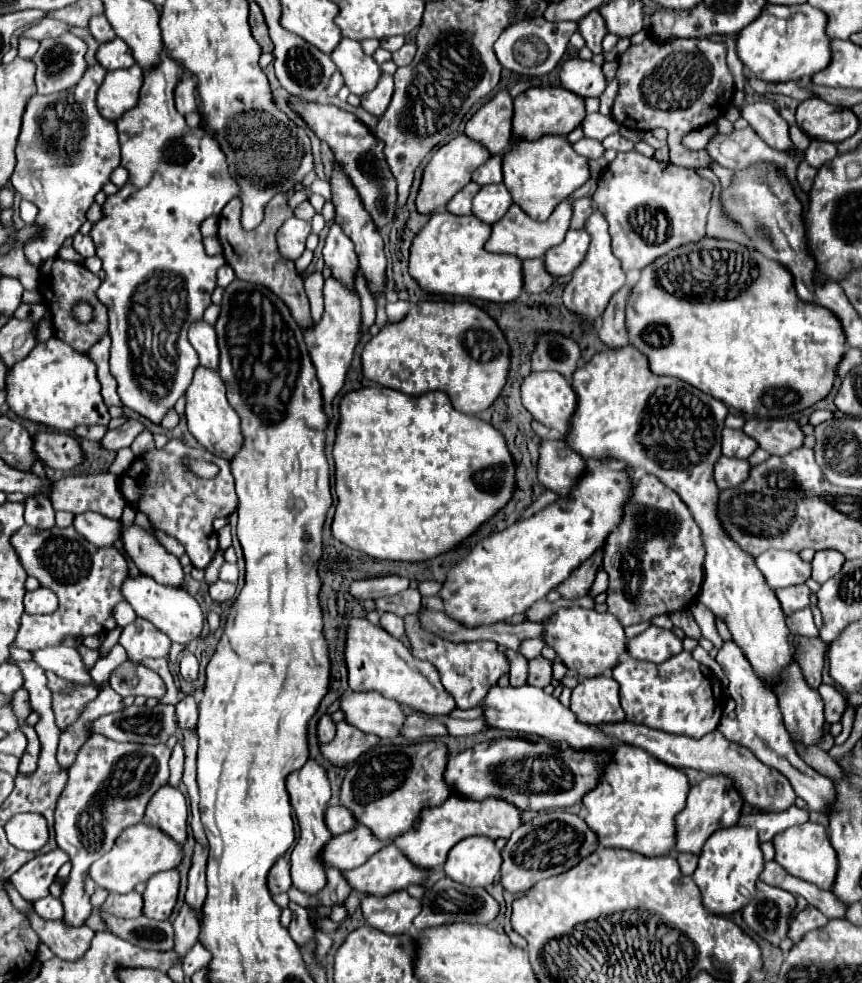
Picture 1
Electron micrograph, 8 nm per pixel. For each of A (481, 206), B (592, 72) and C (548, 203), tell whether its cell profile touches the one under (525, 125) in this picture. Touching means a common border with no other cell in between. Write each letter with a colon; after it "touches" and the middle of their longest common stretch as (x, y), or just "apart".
A: apart
B: touches (572, 92)
C: touches (539, 138)

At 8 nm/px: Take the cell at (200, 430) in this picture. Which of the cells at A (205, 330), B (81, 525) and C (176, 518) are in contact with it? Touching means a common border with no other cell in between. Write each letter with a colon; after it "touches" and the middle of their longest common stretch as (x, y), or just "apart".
A: touches (208, 368)
B: apart
C: touches (213, 453)

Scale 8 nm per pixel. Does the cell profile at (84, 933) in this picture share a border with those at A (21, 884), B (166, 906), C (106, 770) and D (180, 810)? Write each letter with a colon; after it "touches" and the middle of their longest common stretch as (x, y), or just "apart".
A: touches (19, 892)
B: apart
C: touches (72, 926)
D: apart

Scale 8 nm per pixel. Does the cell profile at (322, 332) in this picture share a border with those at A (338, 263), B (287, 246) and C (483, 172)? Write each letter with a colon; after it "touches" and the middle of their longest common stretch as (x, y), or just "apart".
A: touches (342, 284)
B: apart
C: apart

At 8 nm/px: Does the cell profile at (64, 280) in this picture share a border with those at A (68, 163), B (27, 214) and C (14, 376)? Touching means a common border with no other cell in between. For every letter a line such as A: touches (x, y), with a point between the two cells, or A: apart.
A: touches (47, 258)
B: apart
C: touches (69, 345)

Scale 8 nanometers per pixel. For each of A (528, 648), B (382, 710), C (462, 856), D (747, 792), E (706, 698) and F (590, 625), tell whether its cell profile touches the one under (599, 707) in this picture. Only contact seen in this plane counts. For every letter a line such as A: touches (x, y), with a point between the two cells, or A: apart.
A: apart
B: apart
C: apart
D: touches (612, 722)
E: touches (618, 695)
F: touches (595, 676)

